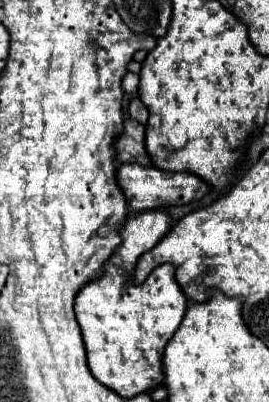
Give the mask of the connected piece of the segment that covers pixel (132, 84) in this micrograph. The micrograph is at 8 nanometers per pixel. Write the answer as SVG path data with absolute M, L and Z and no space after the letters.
M128 72L128 74L124 76L124 80L122 80L122 88L124 88L124 92L128 92L128 94L136 94L136 92L138 92L138 80L140 80L138 74Z

